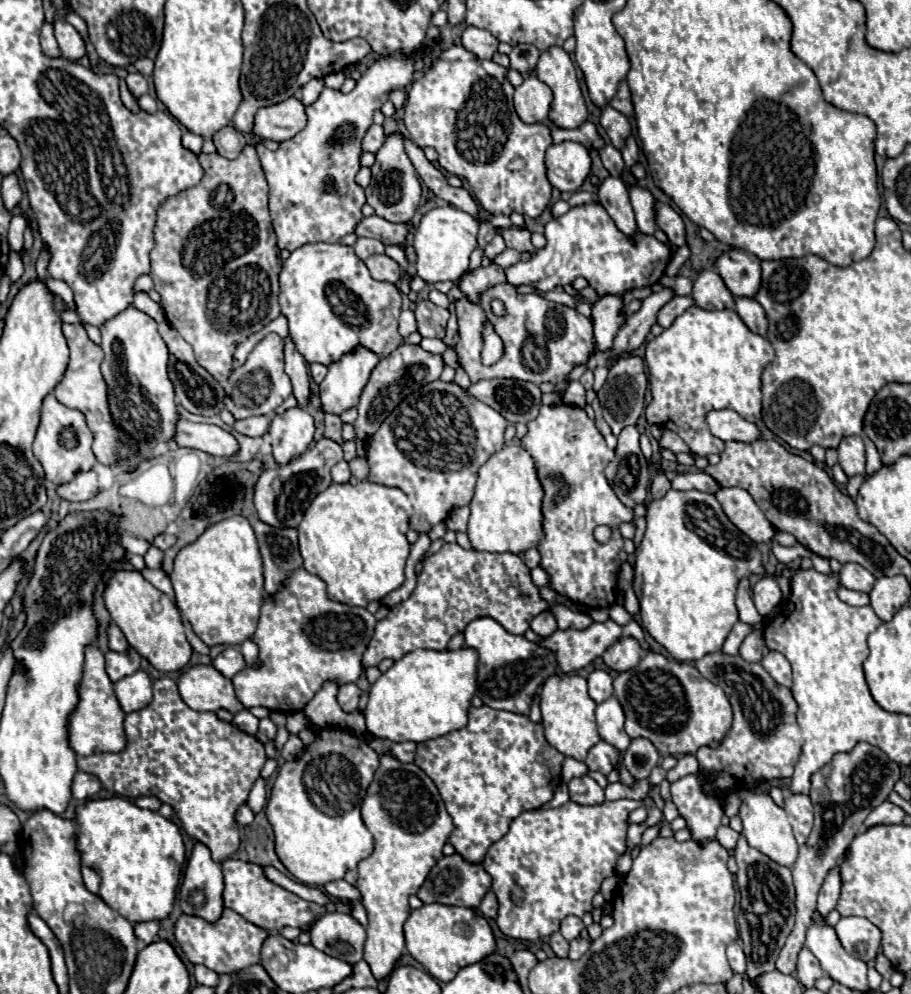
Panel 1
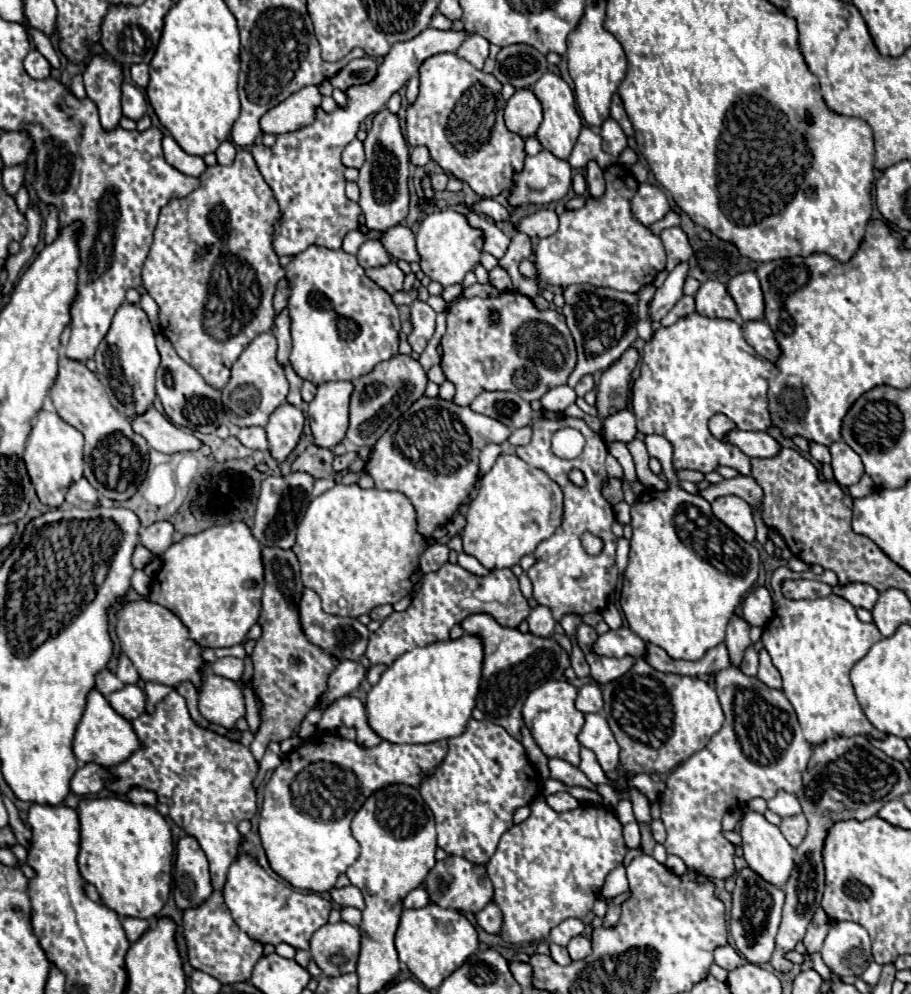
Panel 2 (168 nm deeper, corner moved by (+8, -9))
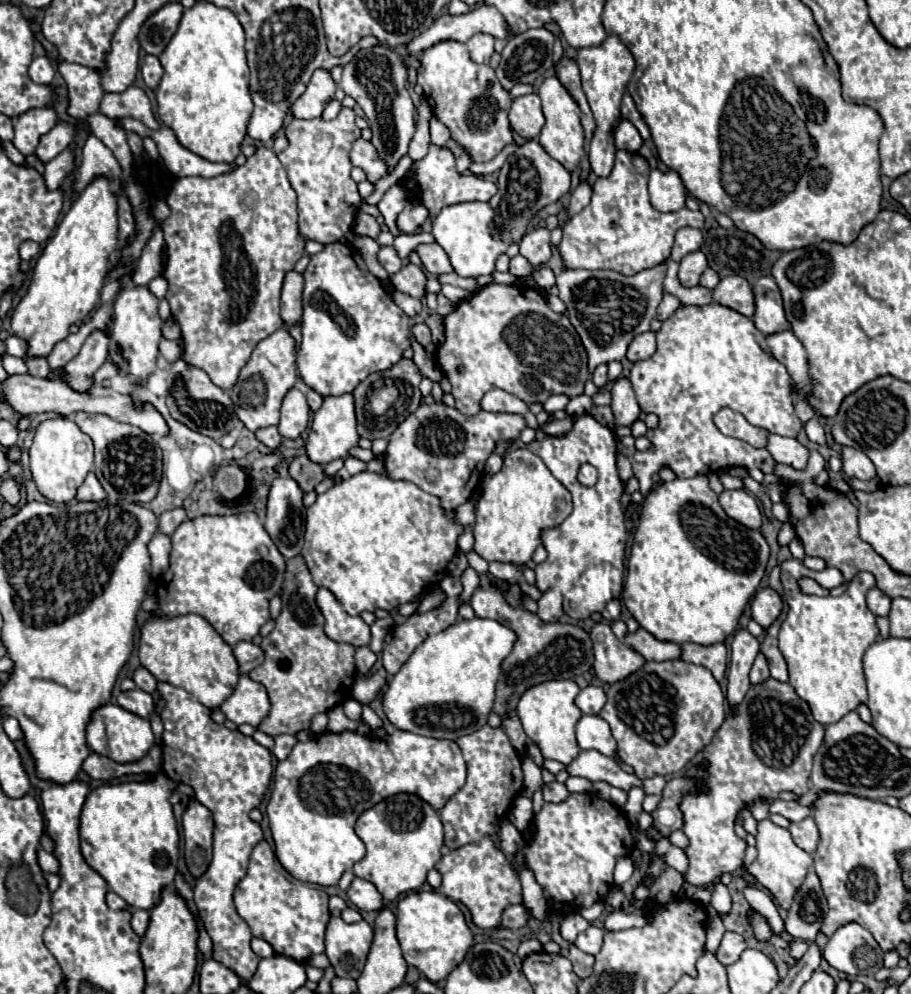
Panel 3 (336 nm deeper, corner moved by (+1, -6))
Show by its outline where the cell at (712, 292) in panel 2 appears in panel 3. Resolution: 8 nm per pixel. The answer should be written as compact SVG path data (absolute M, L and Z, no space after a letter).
M731 275L731 277L723 277L719 281L719 285L713 289L713 299L725 307L731 307L735 311L739 311L745 317L753 317L755 313L755 295L753 295L753 287L749 285L747 279L739 277L739 275Z

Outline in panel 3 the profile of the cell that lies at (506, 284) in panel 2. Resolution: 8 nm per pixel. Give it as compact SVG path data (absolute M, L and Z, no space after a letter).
M517 255L511 259L509 263L509 271L515 275L515 277L525 277L525 275L531 275L535 271L535 267L523 257L523 255Z

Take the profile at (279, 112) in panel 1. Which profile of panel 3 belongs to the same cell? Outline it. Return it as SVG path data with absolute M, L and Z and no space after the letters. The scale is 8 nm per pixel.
M317 69L307 85L307 91L291 105L291 113L299 119L321 117L325 105L335 97L337 85L327 69Z

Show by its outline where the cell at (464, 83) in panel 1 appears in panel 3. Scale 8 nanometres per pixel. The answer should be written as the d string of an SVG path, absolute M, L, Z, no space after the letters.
M439 41L423 51L421 55L421 67L417 71L417 83L423 87L423 95L427 97L429 107L433 113L451 129L451 135L457 143L461 143L467 151L471 151L473 161L485 163L491 161L505 145L513 143L511 127L509 127L509 107L511 97L507 91L503 91L499 79L495 77L495 71L489 65L479 65L469 57L467 45L459 41Z

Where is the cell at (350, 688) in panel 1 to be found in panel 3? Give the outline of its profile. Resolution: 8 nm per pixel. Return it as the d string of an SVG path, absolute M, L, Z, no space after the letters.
M349 699L343 703L343 711L349 719L361 719L361 703L355 699Z

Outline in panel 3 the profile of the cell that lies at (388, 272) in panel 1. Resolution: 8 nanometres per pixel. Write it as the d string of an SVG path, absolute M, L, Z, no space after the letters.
M409 263L405 267L401 267L399 273L395 273L391 277L391 283L397 291L401 293L407 293L415 299L423 299L425 297L425 283L427 283L427 277L423 273L421 267Z

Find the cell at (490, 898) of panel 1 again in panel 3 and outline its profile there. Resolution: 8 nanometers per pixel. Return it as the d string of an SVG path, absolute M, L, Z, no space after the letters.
M509 905L505 911L503 911L503 917L501 917L501 925L503 927L509 927L509 929L521 929L527 925L529 921L529 915L527 915L527 907L525 905Z

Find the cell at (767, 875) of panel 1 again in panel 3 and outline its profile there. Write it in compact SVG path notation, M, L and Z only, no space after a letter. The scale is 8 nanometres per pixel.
M751 911L751 913L749 913L749 923L751 923L751 927L753 927L757 939L761 939L761 941L769 939L769 935L771 935L771 927L769 927L769 923L765 921L765 917L761 917L759 913Z

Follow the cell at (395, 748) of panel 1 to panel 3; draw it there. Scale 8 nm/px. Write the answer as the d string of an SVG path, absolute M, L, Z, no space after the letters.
M395 729L391 731L387 737L369 737L369 735L359 735L357 731L341 731L341 733L323 733L323 735L317 735L305 743L297 743L293 747L293 751L289 753L287 759L279 761L277 767L275 767L275 777L273 777L273 793L271 793L271 799L267 803L267 817L269 817L269 825L271 825L271 833L273 833L273 841L275 841L275 855L279 859L279 863L299 881L305 881L305 883L315 883L315 885L337 885L341 875L351 869L357 861L361 861L365 857L365 843L357 837L355 833L355 821L357 817L371 809L373 805L377 805L379 801L383 801L385 797L391 797L391 795L397 795L397 793L413 793L413 795L419 795L423 801L427 801L435 811L439 811L465 783L465 777L467 777L467 767L465 767L465 759L463 759L463 753L459 749L459 745L455 741L447 741L447 739L431 739L431 737L421 737L421 735L415 735L415 733L409 733L409 731L401 731L401 729Z

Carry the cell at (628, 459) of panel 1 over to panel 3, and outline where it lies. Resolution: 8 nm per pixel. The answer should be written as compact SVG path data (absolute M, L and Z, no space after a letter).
M619 377L613 387L613 401L611 401L611 409L615 415L615 423L617 425L631 425L635 419L639 419L639 403L635 399L635 391L633 385L627 377Z

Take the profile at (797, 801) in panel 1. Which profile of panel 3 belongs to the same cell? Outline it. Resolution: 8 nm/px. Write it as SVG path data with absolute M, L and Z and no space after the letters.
M807 817L803 819L801 823L791 823L789 827L791 835L793 835L793 841L807 853L813 853L817 849L817 843L819 843L819 831L817 831L817 825L815 825L815 819L813 817Z

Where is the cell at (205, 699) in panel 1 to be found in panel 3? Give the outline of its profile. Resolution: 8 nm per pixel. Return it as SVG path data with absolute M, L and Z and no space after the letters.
M241 675L233 695L221 705L221 709L235 725L249 723L257 727L269 715L271 701L261 683L253 681L249 675Z

